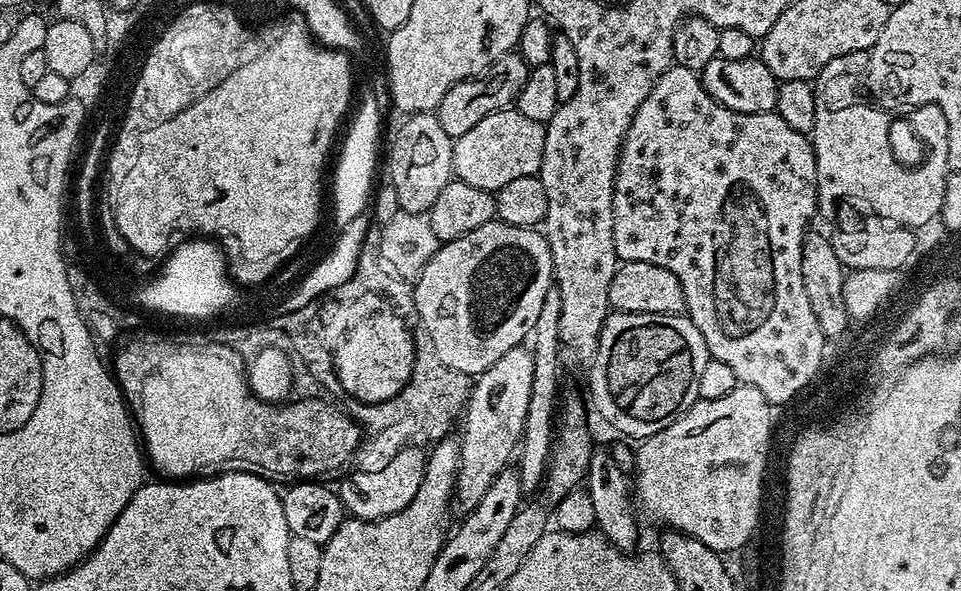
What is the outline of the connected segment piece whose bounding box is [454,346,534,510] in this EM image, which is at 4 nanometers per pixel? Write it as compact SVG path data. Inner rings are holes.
M521 346L506 350L506 354L502 354L502 358L498 358L498 362L494 362L494 366L490 366L485 372L481 372L479 376L472 380L472 391L468 394L468 407L462 413L462 425L464 424L464 437L459 437L460 445L460 468L456 471L456 487L454 489L454 500L458 505L461 504L461 509L467 510L478 506L479 499L482 494L486 494L486 490L490 488L490 482L494 482L494 478L498 476L503 468L509 467L510 461L513 459L514 453L519 449L523 438L523 427L526 426L526 409L530 407L530 381L534 379L534 358L531 351L527 347Z

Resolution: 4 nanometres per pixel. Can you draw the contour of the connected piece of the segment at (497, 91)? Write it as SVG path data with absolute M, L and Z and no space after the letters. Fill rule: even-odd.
M515 51L507 52L498 58L489 68L479 76L471 76L468 80L458 82L446 90L440 105L436 107L438 122L442 122L442 130L453 138L466 134L473 126L478 126L486 114L494 114L502 108L507 108L515 101L526 82L530 66Z

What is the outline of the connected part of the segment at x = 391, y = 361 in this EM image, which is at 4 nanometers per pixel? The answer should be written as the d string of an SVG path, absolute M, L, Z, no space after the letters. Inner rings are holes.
M356 288L350 292L350 304L328 304L328 334L318 334L314 340L316 344L324 350L330 362L330 370L334 376L334 382L340 386L340 390L348 390L356 400L360 400L360 406L364 408L378 408L378 406L388 406L390 402L398 400L402 394L402 386L410 382L410 374L418 370L418 338L414 344L408 342L408 336L400 326L422 326L420 315L416 306L404 306L402 300L409 300L411 296L398 296L398 294L388 294L370 290Z

